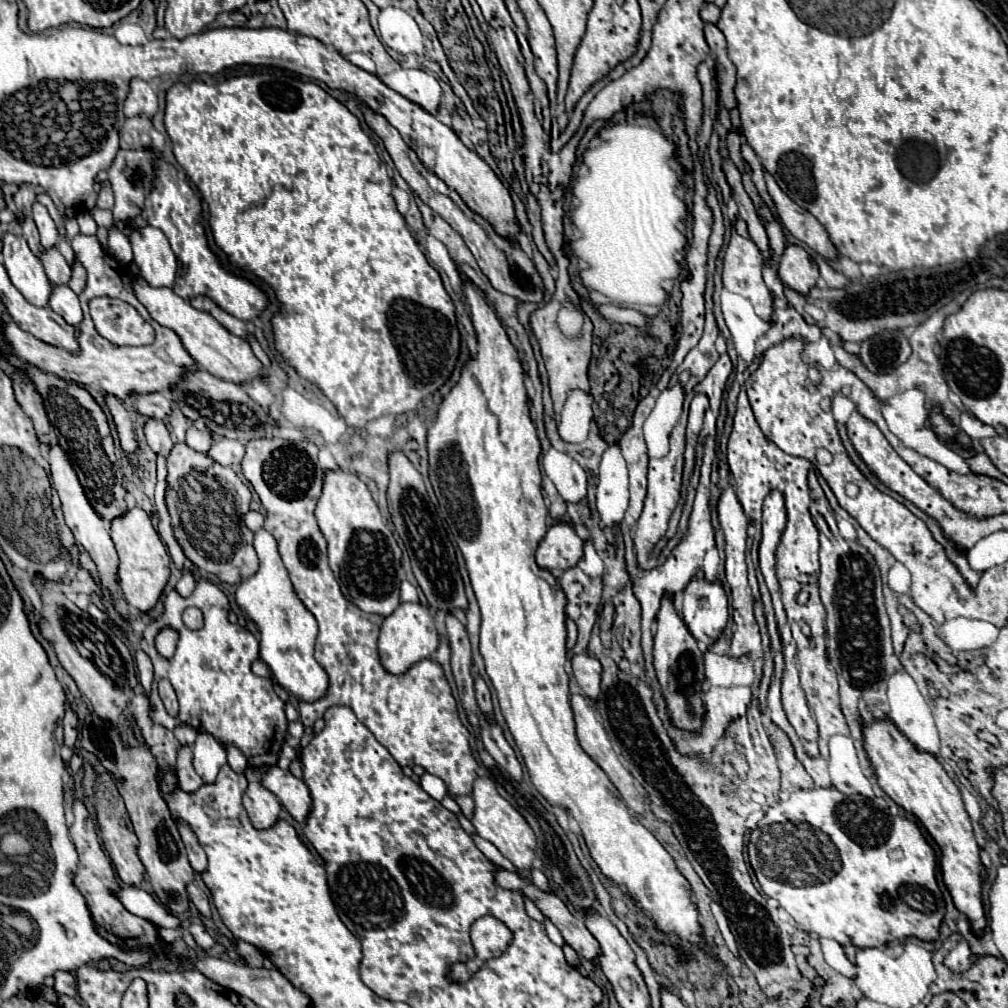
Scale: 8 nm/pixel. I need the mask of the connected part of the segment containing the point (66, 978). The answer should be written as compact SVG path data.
M57 972L55 974L55 992L61 996L61 994L67 994L67 996L75 996L77 994L77 980L73 974L69 972Z

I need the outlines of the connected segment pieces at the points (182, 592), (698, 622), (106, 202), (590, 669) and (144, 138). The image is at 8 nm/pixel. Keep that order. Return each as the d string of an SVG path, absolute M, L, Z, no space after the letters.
M185 574L185 576L177 582L177 588L175 588L175 590L179 592L179 596L189 598L191 592L195 590L195 580L193 580L193 576L191 576L191 574Z
M697 576L685 588L683 622L691 636L705 646L713 646L727 626L727 594L719 580L707 582Z
M105 182L105 186L101 188L101 192L97 196L97 206L99 208L105 208L105 210L111 210L113 208L113 192L111 192L109 182Z
M575 654L571 658L571 666L583 694L595 700L599 696L599 682L601 682L601 672L603 672L599 660L589 654Z
M137 116L137 118L127 118L121 132L121 148L123 150L143 150L151 146L149 138L149 128L153 128L151 120L147 116Z

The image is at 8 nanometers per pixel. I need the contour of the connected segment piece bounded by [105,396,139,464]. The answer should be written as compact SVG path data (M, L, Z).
M107 396L107 406L113 414L113 420L117 424L117 430L119 430L119 438L121 438L121 446L123 450L129 454L129 458L137 464L137 440L135 440L135 432L133 432L133 420L131 420L131 414L123 408L123 404L115 398L115 396Z

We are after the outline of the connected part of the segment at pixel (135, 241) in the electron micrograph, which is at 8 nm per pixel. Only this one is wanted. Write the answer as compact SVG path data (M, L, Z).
M141 228L131 232L133 264L151 286L173 288L177 276L177 258L169 240L159 228Z

